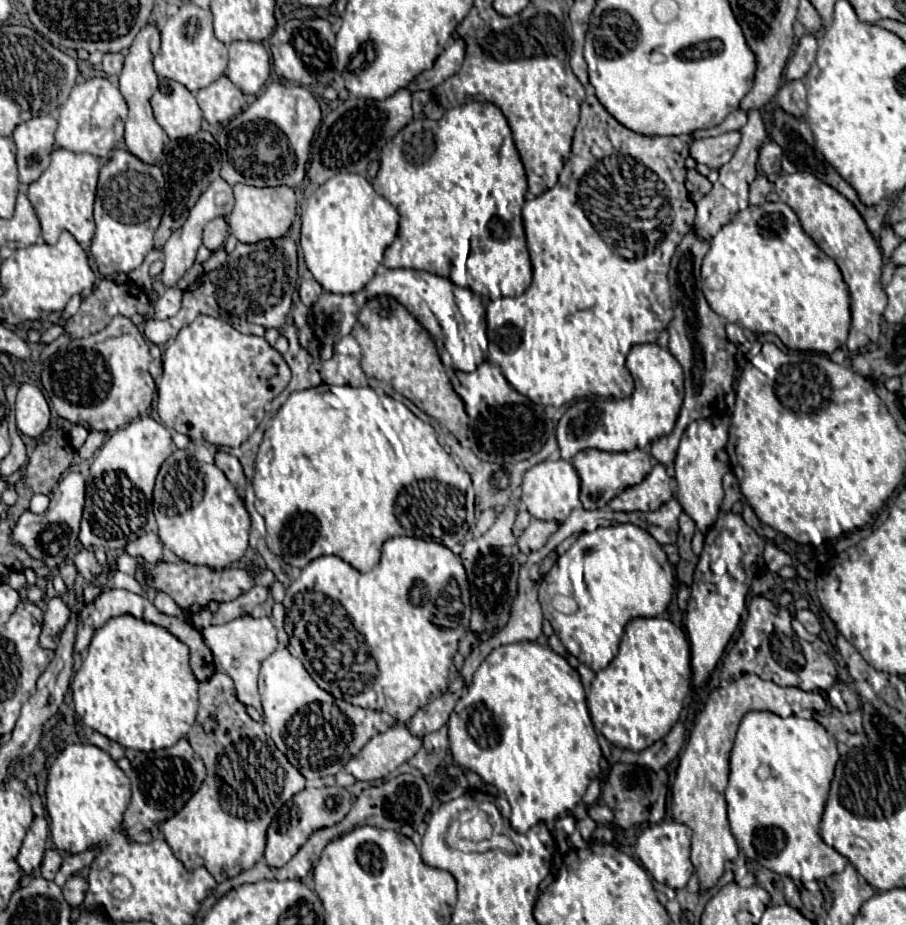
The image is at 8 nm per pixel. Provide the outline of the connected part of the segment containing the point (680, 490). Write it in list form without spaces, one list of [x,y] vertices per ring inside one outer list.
[[[714,419],[694,421],[686,429],[674,459],[676,499],[680,501],[682,509],[694,519],[698,531],[702,533],[706,533],[714,525],[722,505],[722,497],[724,497],[722,477],[728,471],[726,441],[728,441],[728,429],[722,423],[716,423]]]

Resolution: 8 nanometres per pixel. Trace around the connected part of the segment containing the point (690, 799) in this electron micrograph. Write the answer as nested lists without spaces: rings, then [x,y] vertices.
[[[742,675],[742,679],[732,681],[726,687],[718,687],[710,693],[704,709],[696,715],[694,729],[690,733],[688,745],[680,755],[680,765],[676,771],[676,781],[672,787],[672,815],[678,823],[692,829],[692,865],[696,869],[700,893],[708,891],[724,875],[726,861],[738,857],[738,845],[730,831],[726,817],[724,789],[728,785],[728,759],[734,745],[736,729],[748,711],[770,709],[780,717],[794,715],[798,711],[820,711],[826,701],[818,693],[806,693],[796,687],[780,687],[772,681],[762,681],[758,675]]]

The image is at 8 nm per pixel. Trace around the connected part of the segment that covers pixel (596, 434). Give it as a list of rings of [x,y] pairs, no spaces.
[[[644,343],[644,345],[634,345],[626,357],[626,367],[634,377],[634,393],[628,401],[578,401],[576,405],[572,405],[560,419],[558,423],[558,445],[562,451],[564,459],[572,459],[578,451],[582,449],[600,449],[600,451],[630,451],[630,449],[646,449],[654,439],[668,435],[674,429],[678,411],[682,407],[682,397],[684,397],[684,375],[682,375],[682,367],[676,361],[676,357],[672,357],[672,353],[664,347],[660,347],[658,343]]]

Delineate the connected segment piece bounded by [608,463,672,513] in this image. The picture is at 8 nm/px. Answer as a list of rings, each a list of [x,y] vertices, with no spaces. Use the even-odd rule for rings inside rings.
[[[656,463],[650,475],[634,487],[624,489],[624,493],[616,495],[608,507],[612,511],[656,511],[660,505],[664,505],[668,499],[672,499],[672,479],[666,473],[666,467]]]

